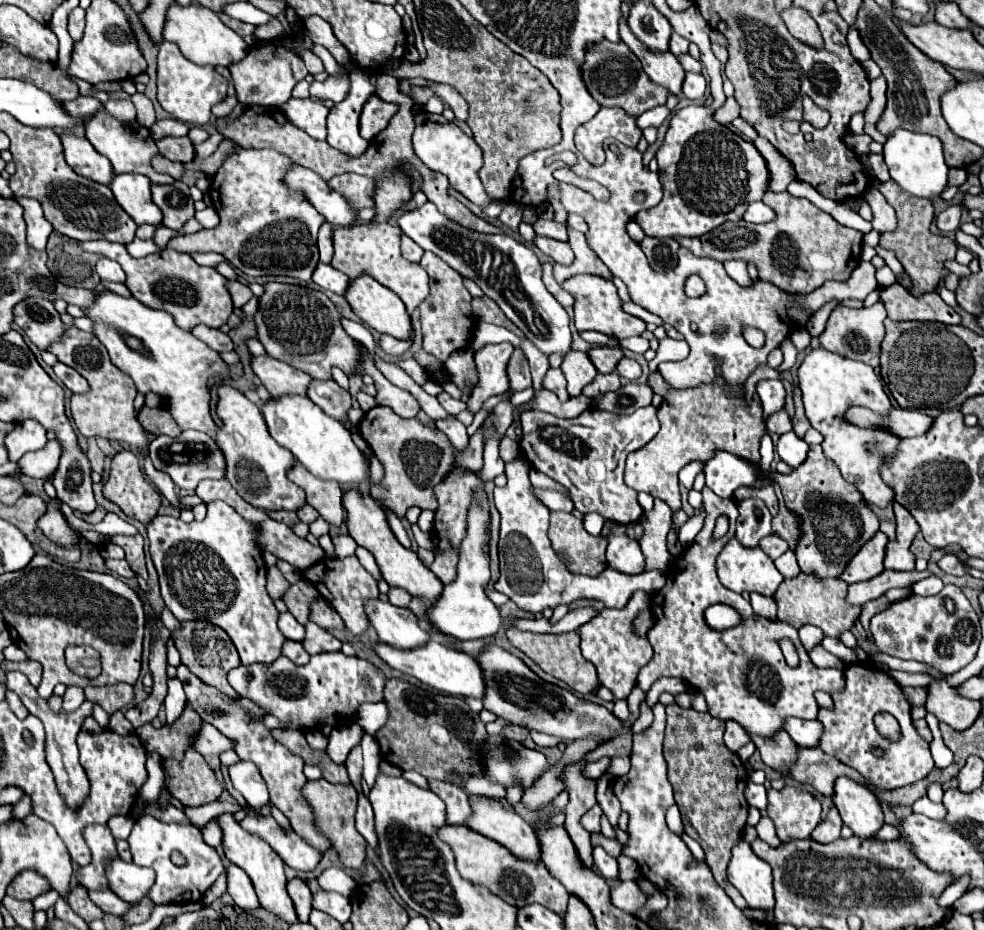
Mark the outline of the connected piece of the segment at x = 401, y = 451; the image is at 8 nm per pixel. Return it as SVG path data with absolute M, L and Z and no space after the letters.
M374 406L370 412L364 414L358 428L386 470L382 484L372 484L372 498L380 504L386 504L400 518L410 506L418 506L422 510L436 510L432 488L442 482L442 474L446 474L446 470L450 470L454 462L462 462L462 466L474 472L482 468L482 448L486 430L484 426L480 426L472 436L466 454L458 454L442 432L422 426L416 418L402 418L388 406Z

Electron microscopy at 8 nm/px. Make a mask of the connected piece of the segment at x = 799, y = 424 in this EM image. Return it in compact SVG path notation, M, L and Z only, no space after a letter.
M794 386L794 404L796 404L796 414L794 414L794 418L792 418L792 422L794 422L794 432L802 438L802 436L806 434L806 430L810 428L810 422L808 422L808 418L806 418L806 414L804 414L802 394L800 394L800 388L798 388L798 386Z

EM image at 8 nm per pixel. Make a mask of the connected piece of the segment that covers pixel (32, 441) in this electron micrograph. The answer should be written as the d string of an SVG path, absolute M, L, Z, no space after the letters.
M34 420L17 423L14 432L7 434L4 438L4 446L10 450L12 460L20 458L14 454L24 454L28 450L40 450L44 448L44 444L46 444L46 430Z

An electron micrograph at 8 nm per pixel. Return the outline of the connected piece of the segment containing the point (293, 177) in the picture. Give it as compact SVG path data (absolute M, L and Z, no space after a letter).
M294 164L284 174L284 184L288 190L302 194L324 218L332 224L352 224L356 210L346 204L346 200L330 190L326 182L312 170Z

